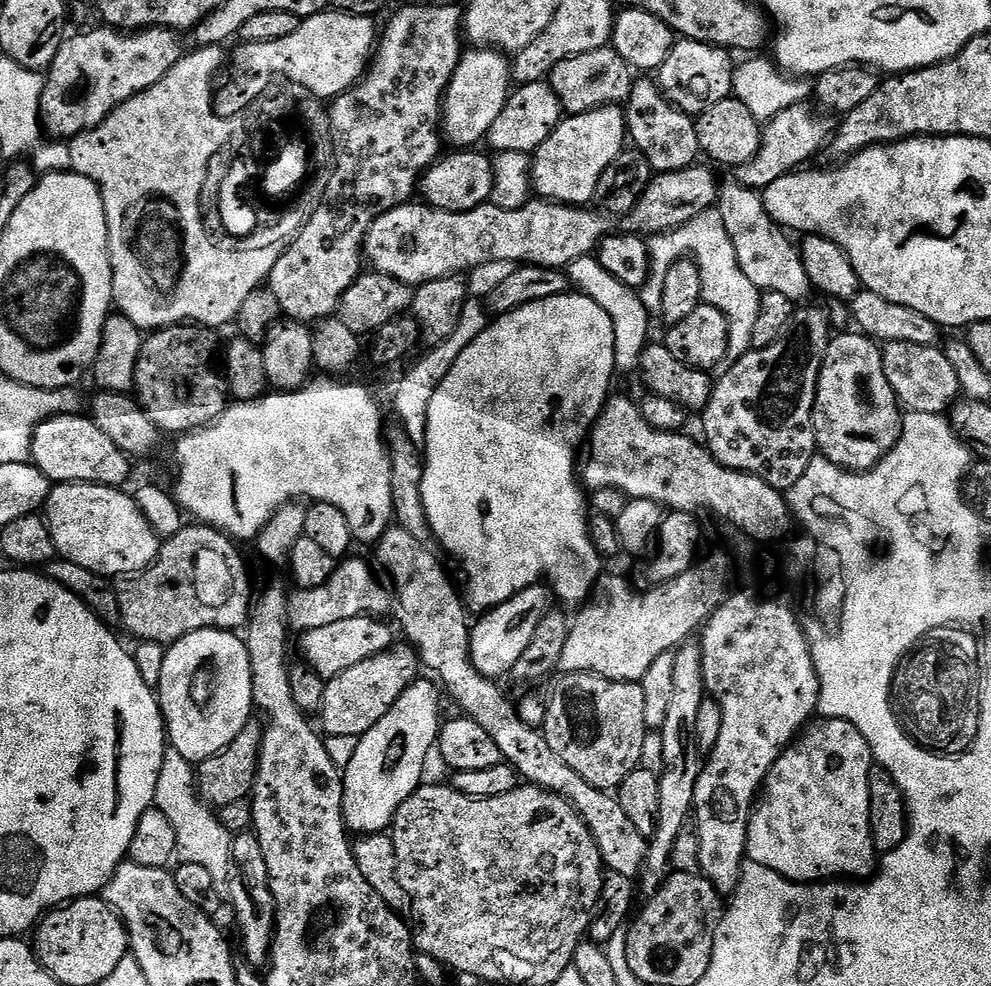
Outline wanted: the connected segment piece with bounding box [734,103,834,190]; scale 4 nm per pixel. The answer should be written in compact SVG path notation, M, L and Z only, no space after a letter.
M807 103L790 106L763 125L758 154L754 154L754 158L750 158L750 162L746 162L741 168L735 169L734 176L739 184L757 190L766 189L770 186L770 182L778 182L778 178L807 165L804 163L823 144L825 147L829 143L834 132L834 124L828 121L831 119L827 115L821 114L815 107L812 107L813 109L808 107L812 106Z

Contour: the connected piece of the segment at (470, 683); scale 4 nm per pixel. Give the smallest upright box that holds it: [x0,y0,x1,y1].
[374,526,648,879]

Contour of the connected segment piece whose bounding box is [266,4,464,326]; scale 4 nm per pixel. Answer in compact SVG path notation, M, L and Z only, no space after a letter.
M408 4L405 8L400 8L388 20L388 25L383 25L382 35L373 51L371 61L368 65L368 71L364 73L364 79L337 96L335 100L327 105L328 122L330 126L330 138L332 139L332 155L334 163L332 166L332 177L328 179L328 189L324 195L324 200L314 210L310 222L304 224L304 229L299 232L288 249L274 262L274 270L268 276L266 286L278 298L280 311L289 321L299 322L305 326L315 325L317 320L327 320L337 315L340 307L342 294L350 290L350 286L362 275L362 253L364 250L364 239L370 230L370 226L376 220L376 217L382 212L389 212L391 208L396 208L400 204L409 203L417 195L418 185L425 172L436 163L441 155L442 149L442 109L444 106L444 92L448 88L450 78L458 66L462 55L460 40L462 44L462 25L464 14L461 5L456 4Z

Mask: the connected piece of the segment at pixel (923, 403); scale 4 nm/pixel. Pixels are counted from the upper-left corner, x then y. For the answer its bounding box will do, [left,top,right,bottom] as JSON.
[882,342,961,416]

